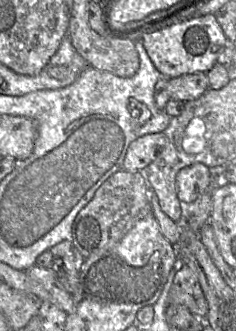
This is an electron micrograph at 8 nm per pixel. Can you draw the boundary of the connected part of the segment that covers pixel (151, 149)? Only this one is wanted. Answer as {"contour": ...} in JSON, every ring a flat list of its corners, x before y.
{"contour":[[164,132,147,134,130,143,123,168,129,172,144,170,156,158,166,143]]}

